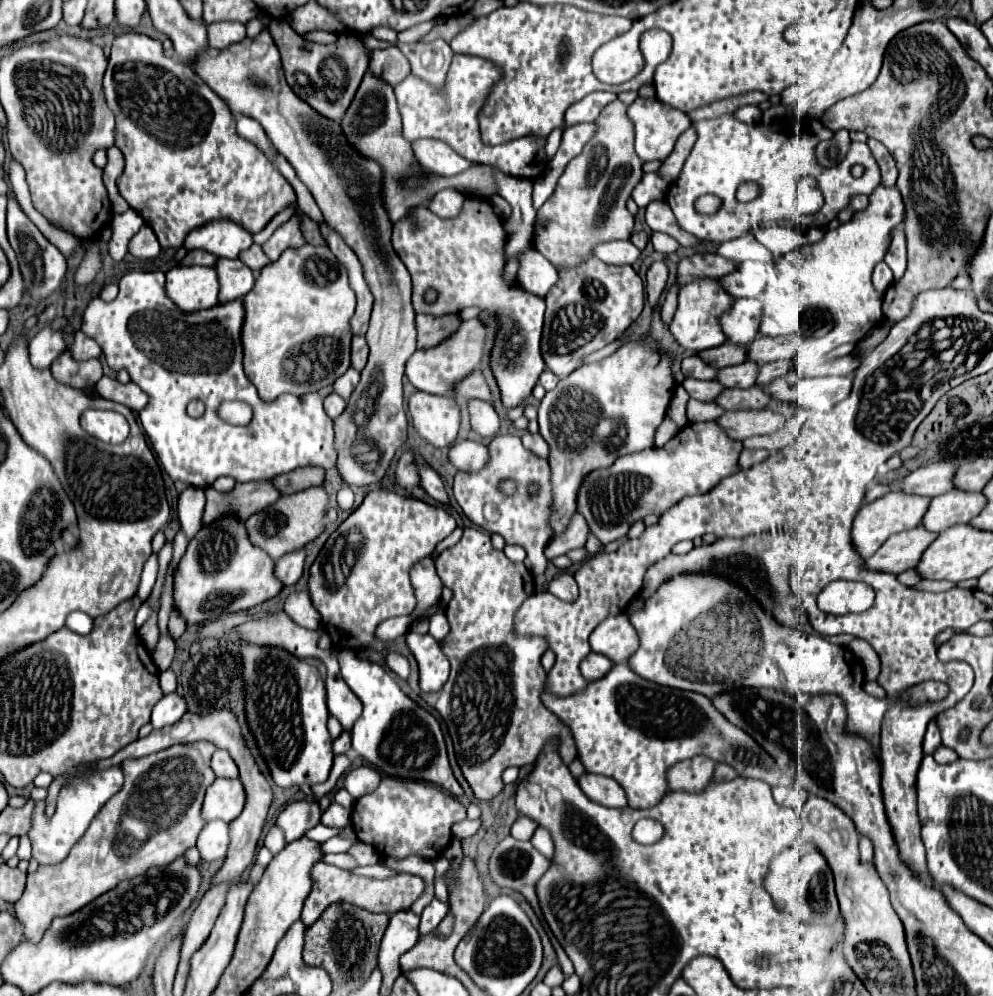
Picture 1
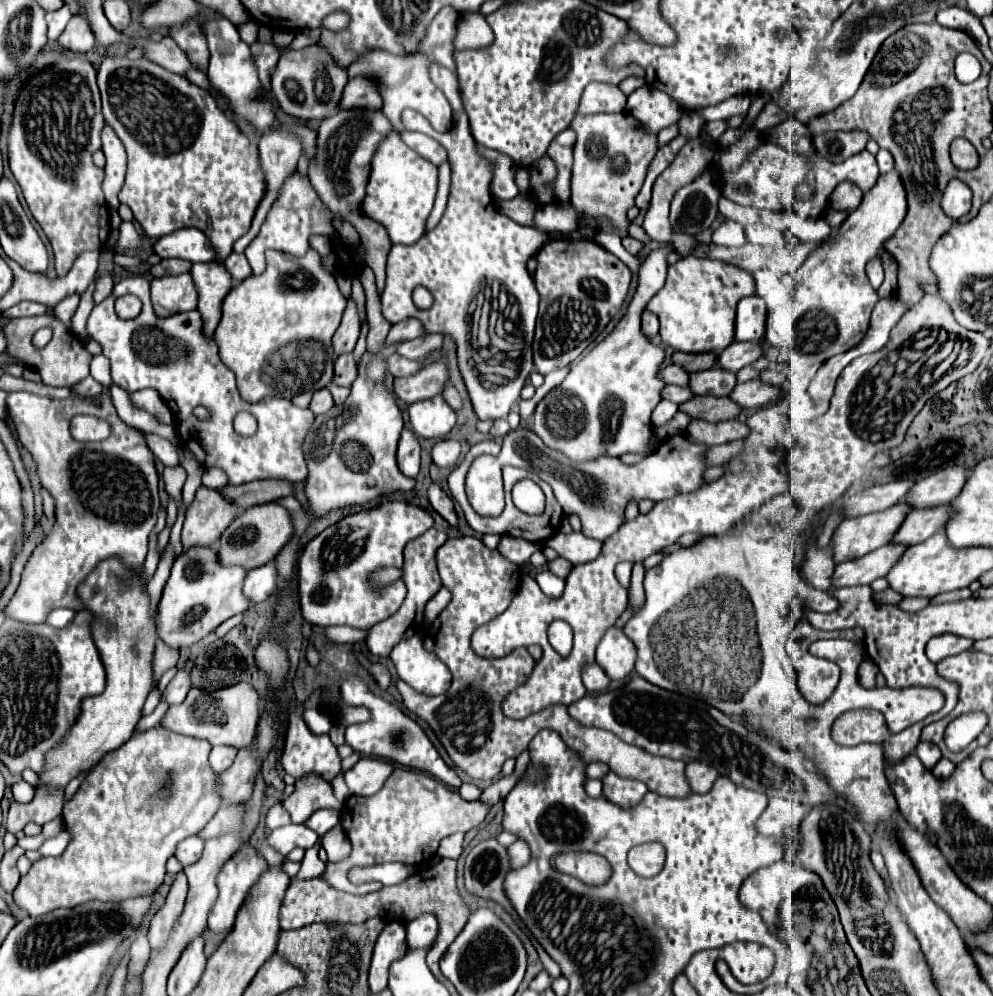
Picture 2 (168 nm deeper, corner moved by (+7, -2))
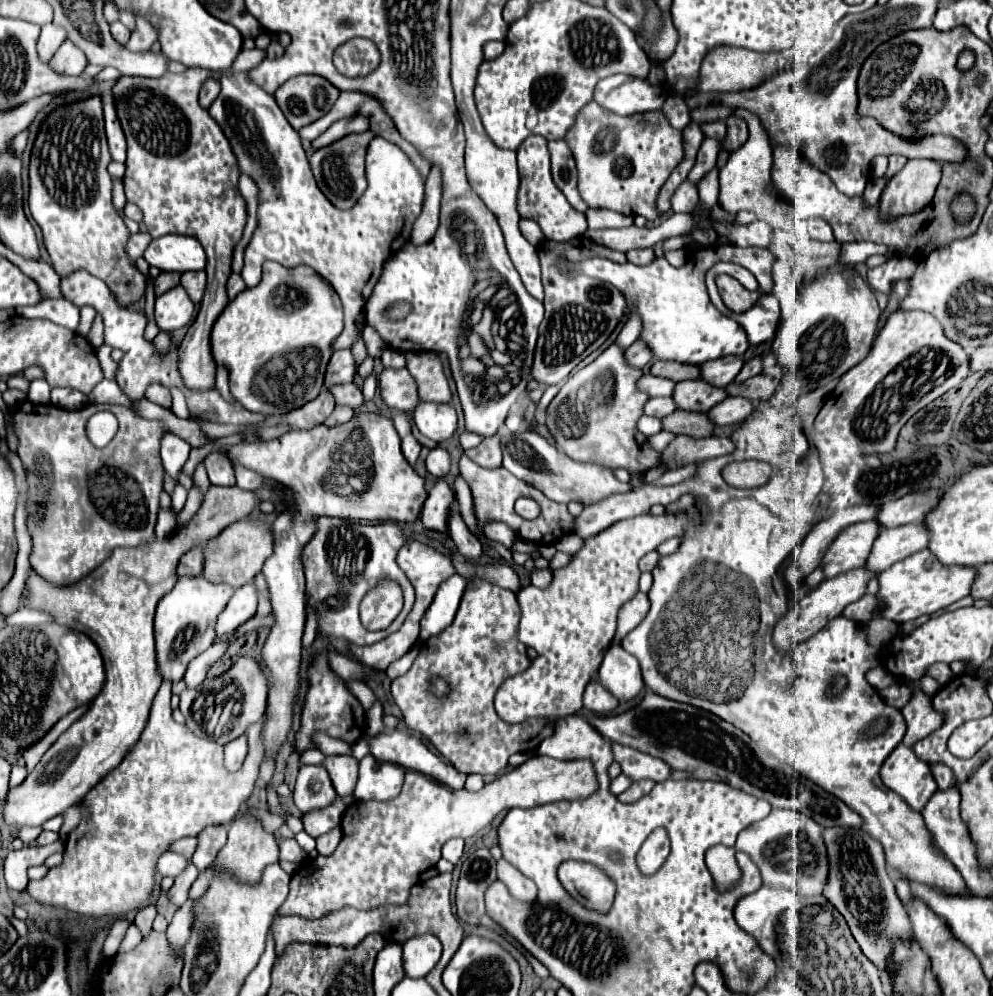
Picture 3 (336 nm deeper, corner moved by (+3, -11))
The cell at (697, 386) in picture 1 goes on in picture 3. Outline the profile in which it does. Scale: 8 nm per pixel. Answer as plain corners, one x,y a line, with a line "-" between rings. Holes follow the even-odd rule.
665,397
665,399
649,399
643,407
643,415
649,415
649,417
667,417
669,413
673,413
677,407
673,403
671,397

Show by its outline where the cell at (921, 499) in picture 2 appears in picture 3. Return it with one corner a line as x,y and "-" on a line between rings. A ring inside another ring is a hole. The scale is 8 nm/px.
927,489
927,491
917,491
913,495
905,495
895,501
887,501
877,509
875,521
879,523
879,527
921,523
921,519
925,517
925,511
935,507
939,495
941,495
939,489

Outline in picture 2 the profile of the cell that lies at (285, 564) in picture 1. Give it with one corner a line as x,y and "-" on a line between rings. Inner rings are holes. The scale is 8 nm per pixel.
273,562
253,568
247,572
247,578
245,578
245,596
253,604
259,604
277,590
277,580
279,580
279,572

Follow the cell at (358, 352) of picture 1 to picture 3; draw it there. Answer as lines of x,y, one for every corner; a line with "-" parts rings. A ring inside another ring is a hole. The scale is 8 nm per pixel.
355,383
337,385
337,387
331,387
329,391
335,395
337,405
345,405
345,407
351,407
351,409
359,409
363,405
361,389

